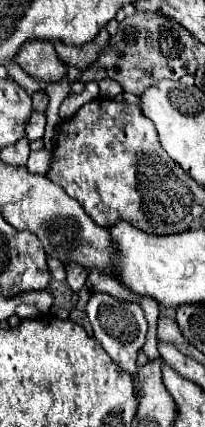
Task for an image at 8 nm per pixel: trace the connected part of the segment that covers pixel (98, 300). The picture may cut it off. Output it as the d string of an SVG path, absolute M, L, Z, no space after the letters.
M93 293L89 303L87 303L87 317L93 325L95 331L95 339L103 345L103 349L107 351L107 355L127 373L135 375L137 373L137 355L141 351L141 347L145 345L145 335L147 335L147 319L143 309L137 303L131 301L119 301L115 297L111 297L109 293Z

